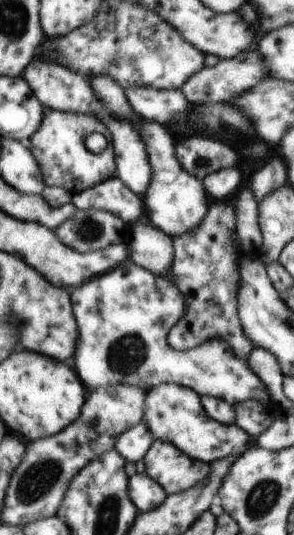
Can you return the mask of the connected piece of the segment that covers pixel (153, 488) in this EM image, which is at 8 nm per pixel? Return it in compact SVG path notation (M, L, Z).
M146 472L128 478L128 495L138 512L156 509L166 499L167 493Z

